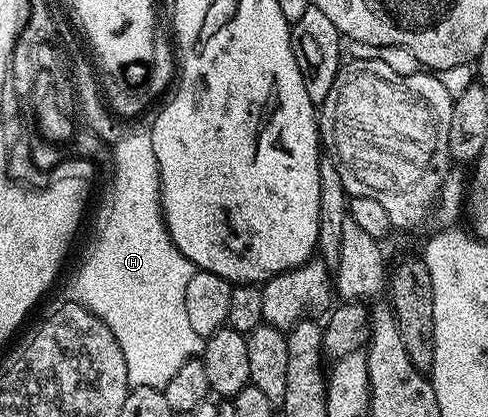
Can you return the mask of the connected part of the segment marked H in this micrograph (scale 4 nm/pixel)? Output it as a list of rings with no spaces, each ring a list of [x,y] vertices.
[[[130,134],[119,145],[118,174],[115,196],[109,200],[111,212],[107,224],[95,243],[95,248],[87,255],[79,276],[75,279],[74,298],[83,307],[97,316],[113,333],[121,353],[125,357],[127,381],[131,387],[157,387],[162,389],[171,378],[185,365],[185,361],[202,356],[204,336],[193,333],[185,310],[185,289],[197,270],[173,245],[167,227],[163,223],[163,210],[159,196],[159,170],[157,157],[153,154],[153,141],[145,135]]]

